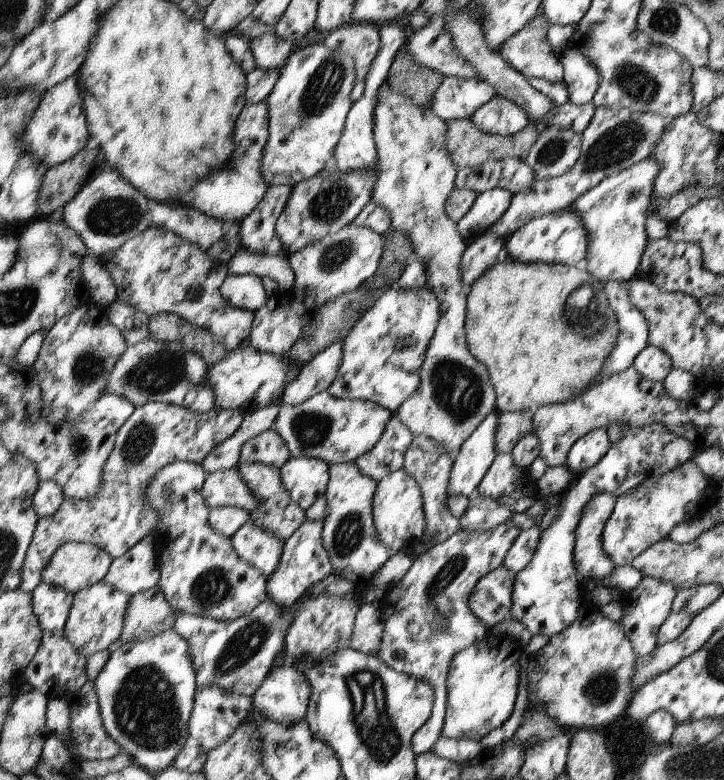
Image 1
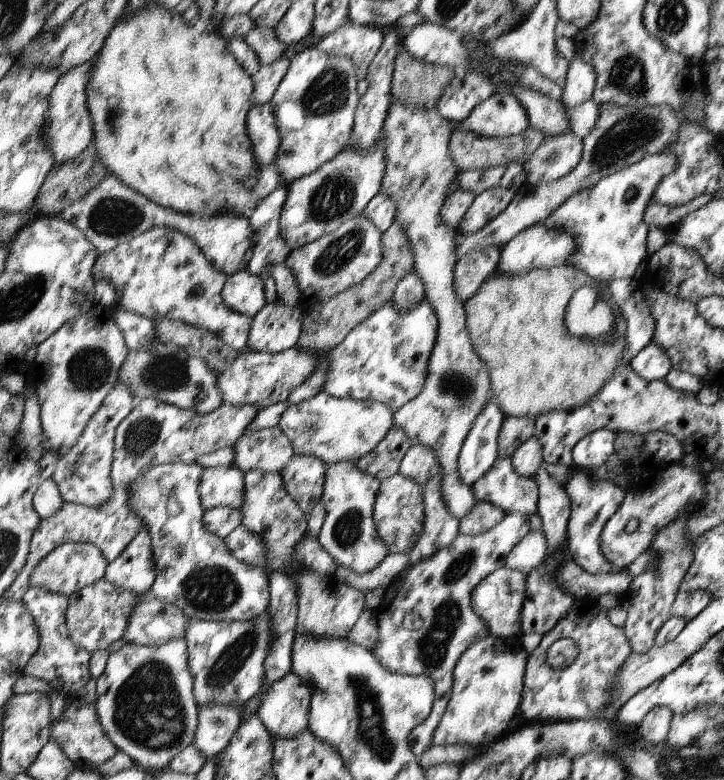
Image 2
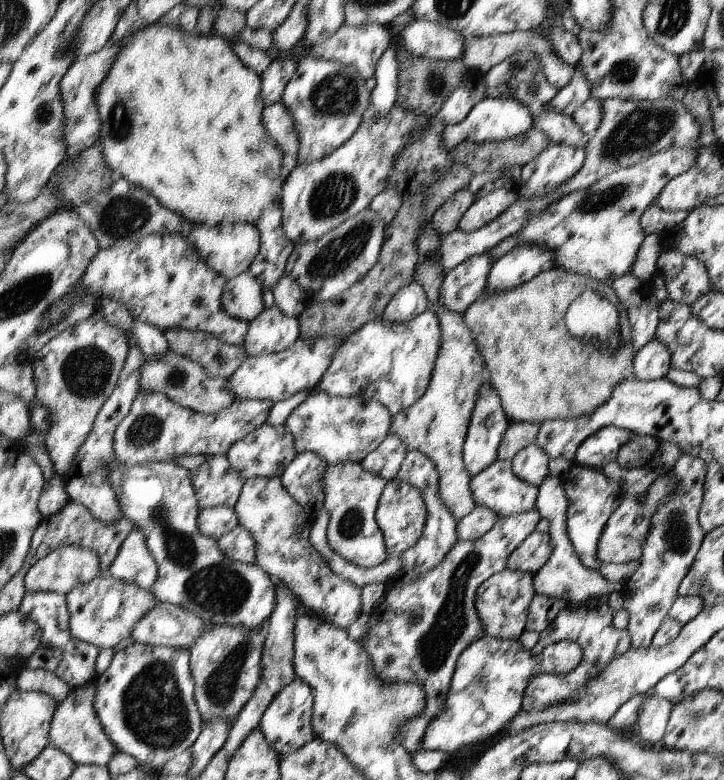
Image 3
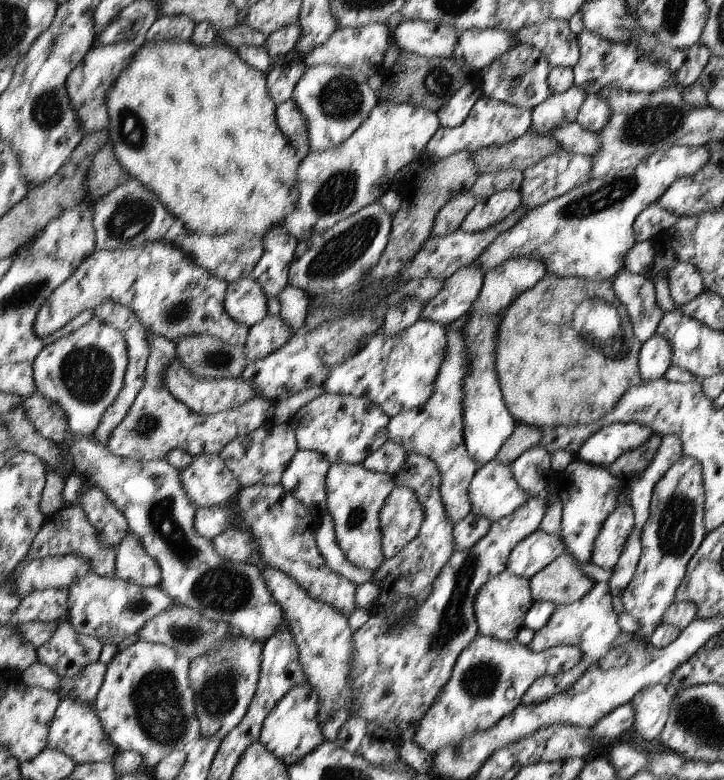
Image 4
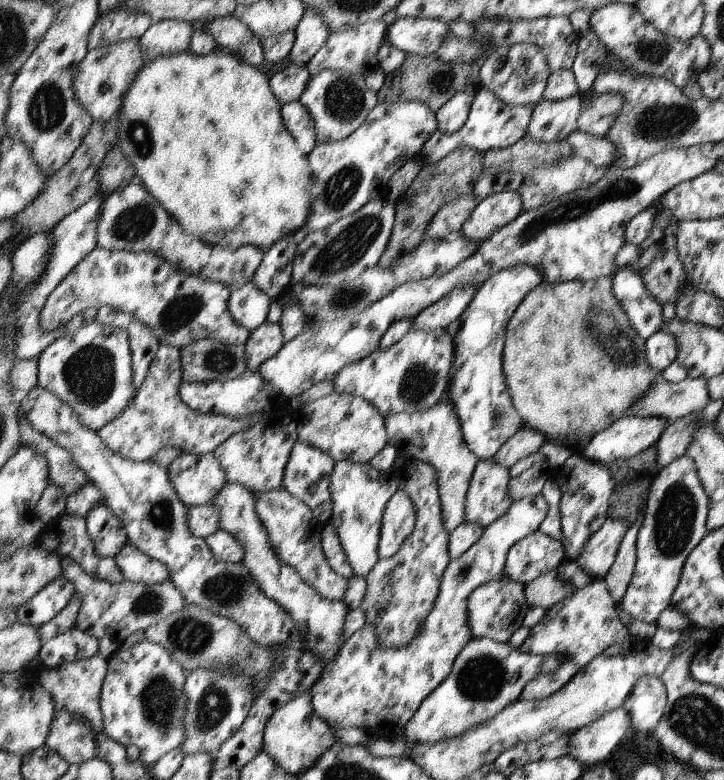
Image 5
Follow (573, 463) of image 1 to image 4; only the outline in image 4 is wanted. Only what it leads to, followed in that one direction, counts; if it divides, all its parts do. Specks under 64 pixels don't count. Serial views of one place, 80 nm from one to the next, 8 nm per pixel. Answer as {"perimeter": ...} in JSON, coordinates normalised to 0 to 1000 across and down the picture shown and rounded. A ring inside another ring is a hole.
{"perimeter":[[[880,541],[834,545],[804,569],[796,586],[840,601],[858,582],[887,572],[901,558],[895,545]]]}

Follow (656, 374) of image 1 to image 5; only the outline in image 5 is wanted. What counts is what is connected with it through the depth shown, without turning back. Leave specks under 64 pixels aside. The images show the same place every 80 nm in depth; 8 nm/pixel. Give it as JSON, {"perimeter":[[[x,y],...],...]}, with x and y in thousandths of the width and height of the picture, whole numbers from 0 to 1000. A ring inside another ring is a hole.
{"perimeter":[[[912,423],[891,438],[891,450],[895,469],[912,481],[935,460],[935,433]]]}

